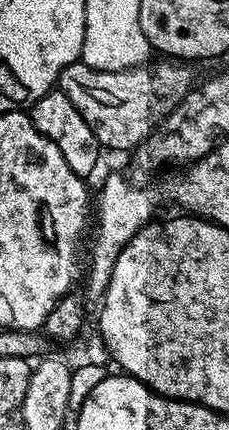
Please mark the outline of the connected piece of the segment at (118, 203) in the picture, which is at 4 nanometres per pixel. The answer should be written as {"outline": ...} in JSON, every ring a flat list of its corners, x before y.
{"outline":[[110,176,102,184,98,196,96,192,96,216,98,212,98,237,94,240,94,257,90,260,90,273,86,276,86,285,80,288,86,298,101,298,110,285,110,275,116,266,116,258,122,247,133,238,141,228,155,219,154,207,158,200,150,188,133,188,122,176]]}

